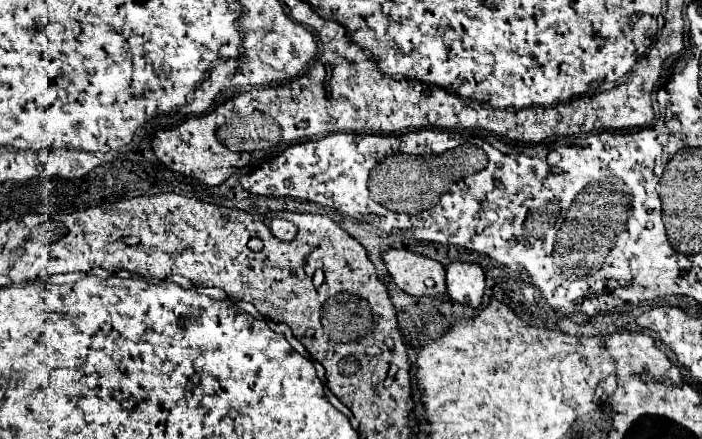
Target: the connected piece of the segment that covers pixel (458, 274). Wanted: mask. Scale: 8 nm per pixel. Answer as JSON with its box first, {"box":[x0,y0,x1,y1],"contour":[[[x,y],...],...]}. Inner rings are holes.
{"box":[446,263,486,309],"contour":[[[450,263],[446,267],[446,285],[448,295],[458,305],[468,305],[478,309],[482,305],[482,297],[486,291],[484,271],[478,265],[470,263]]]}

